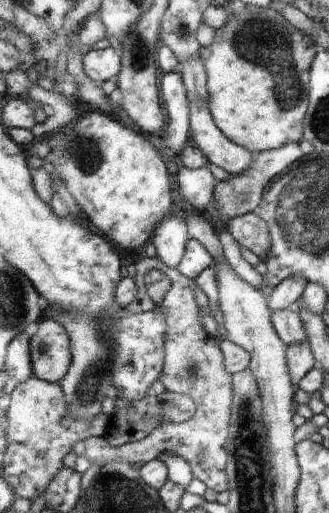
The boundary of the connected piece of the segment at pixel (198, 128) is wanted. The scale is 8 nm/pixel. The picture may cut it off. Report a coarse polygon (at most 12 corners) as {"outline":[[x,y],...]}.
{"outline":[[202,59],[179,69],[190,108],[191,142],[233,176],[255,154],[231,142],[210,113]]}

